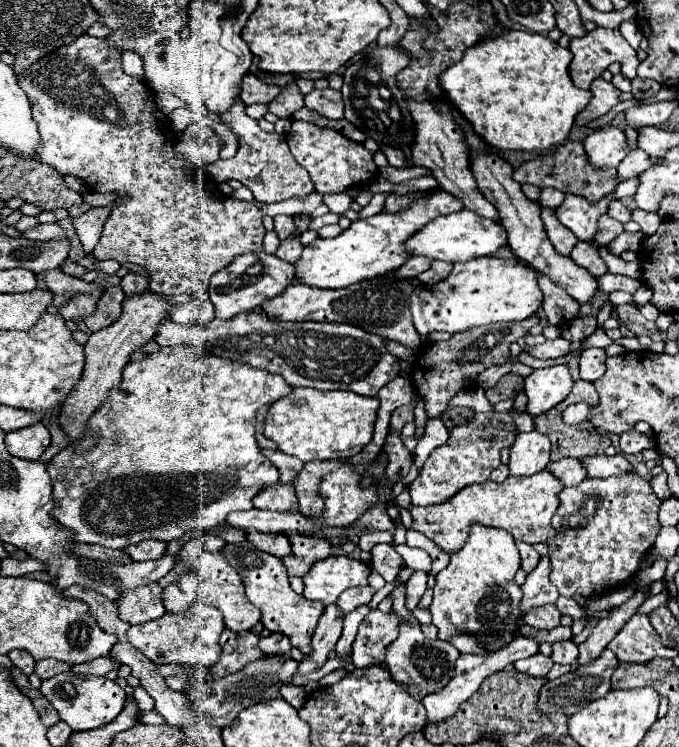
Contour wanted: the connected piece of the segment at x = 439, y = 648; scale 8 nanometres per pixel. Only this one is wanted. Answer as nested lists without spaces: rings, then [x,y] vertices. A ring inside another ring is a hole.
[[[398,586],[392,594],[392,610],[402,616],[406,622],[400,624],[400,636],[396,638],[396,642],[392,642],[386,648],[386,666],[392,674],[392,680],[398,686],[404,686],[406,692],[414,694],[416,700],[422,700],[426,694],[434,694],[440,692],[452,678],[452,670],[456,666],[456,660],[460,656],[460,652],[450,644],[450,642],[438,642],[438,640],[430,640],[422,634],[420,626],[412,626],[412,624],[420,624],[412,612],[404,606],[404,586]]]

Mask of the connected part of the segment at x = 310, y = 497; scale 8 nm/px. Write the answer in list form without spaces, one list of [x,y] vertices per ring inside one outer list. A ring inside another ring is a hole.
[[[326,460],[326,462],[306,462],[300,470],[300,474],[296,476],[294,482],[294,490],[298,496],[298,506],[302,510],[302,514],[306,516],[320,516],[320,512],[324,510],[324,502],[318,496],[318,484],[322,480],[324,474],[328,474],[336,464],[340,462],[348,462],[348,460]]]

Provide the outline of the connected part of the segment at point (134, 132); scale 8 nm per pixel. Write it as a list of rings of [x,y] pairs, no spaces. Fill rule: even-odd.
[[[82,34],[76,42],[72,42],[70,46],[62,46],[60,50],[56,50],[54,54],[42,58],[40,62],[36,62],[22,78],[20,78],[20,88],[28,94],[28,100],[32,104],[32,116],[38,124],[38,132],[40,132],[40,142],[38,142],[38,158],[40,162],[46,162],[50,166],[54,166],[62,176],[70,174],[70,176],[76,176],[76,178],[82,178],[90,190],[94,192],[102,192],[102,194],[118,194],[118,196],[124,196],[126,198],[117,206],[115,206],[102,230],[102,236],[94,248],[94,258],[96,260],[116,260],[116,262],[132,262],[132,264],[138,264],[142,268],[148,270],[150,274],[150,280],[152,280],[152,290],[158,292],[158,294],[168,294],[168,296],[176,296],[176,294],[196,294],[196,292],[202,292],[202,290],[208,290],[208,284],[210,284],[210,278],[212,274],[224,270],[226,266],[232,264],[232,260],[240,254],[248,254],[248,252],[260,252],[262,246],[248,246],[248,238],[250,240],[262,240],[264,238],[264,226],[262,226],[262,218],[264,216],[276,216],[278,210],[276,210],[276,204],[254,204],[254,202],[244,202],[244,200],[237,200],[235,198],[222,198],[220,192],[218,192],[218,198],[214,198],[212,192],[206,190],[204,182],[198,182],[198,178],[194,176],[194,168],[192,164],[184,158],[184,156],[176,156],[174,152],[174,144],[176,144],[176,134],[172,130],[172,124],[170,120],[158,112],[156,108],[156,100],[154,96],[150,94],[150,90],[146,88],[146,84],[140,80],[140,78],[134,78],[134,76],[128,76],[124,70],[122,70],[122,62],[120,62],[120,50],[116,46],[110,46],[108,38],[94,38],[94,36],[88,36],[88,34]]]

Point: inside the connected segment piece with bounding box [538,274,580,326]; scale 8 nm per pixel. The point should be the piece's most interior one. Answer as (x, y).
(559, 308)

